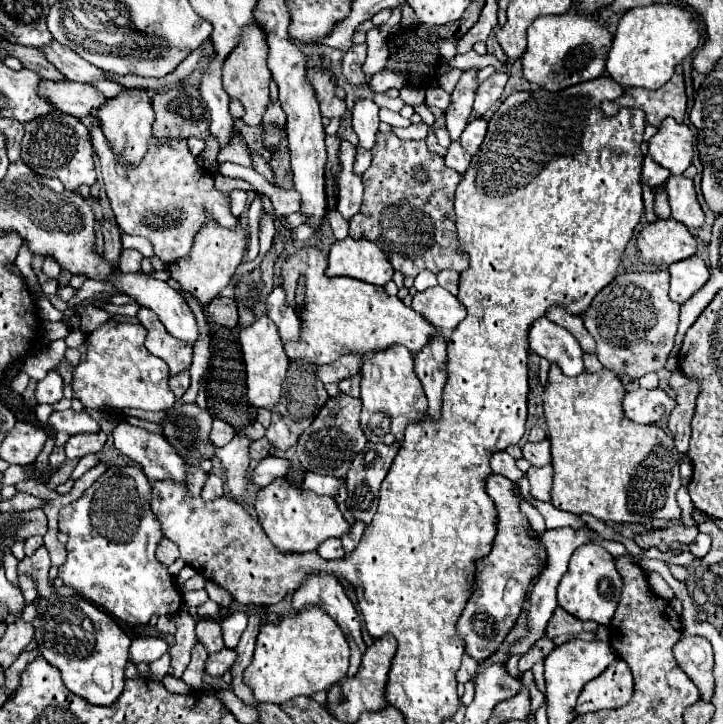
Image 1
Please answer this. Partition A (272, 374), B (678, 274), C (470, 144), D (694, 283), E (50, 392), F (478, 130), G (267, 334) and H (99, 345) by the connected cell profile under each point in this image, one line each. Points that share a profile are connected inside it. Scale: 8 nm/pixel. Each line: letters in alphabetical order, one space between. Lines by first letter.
A G
B D
C F
E
H

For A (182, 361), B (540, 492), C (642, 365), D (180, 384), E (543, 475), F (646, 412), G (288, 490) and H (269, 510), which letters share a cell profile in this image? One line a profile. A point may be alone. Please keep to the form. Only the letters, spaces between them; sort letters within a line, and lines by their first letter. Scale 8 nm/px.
A
B E
C
D
F
G H

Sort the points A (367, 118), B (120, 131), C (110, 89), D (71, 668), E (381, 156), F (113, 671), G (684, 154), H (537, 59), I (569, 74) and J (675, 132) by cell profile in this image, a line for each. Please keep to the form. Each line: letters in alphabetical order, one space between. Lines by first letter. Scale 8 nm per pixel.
A
B
C
D F
E
G J
H I

